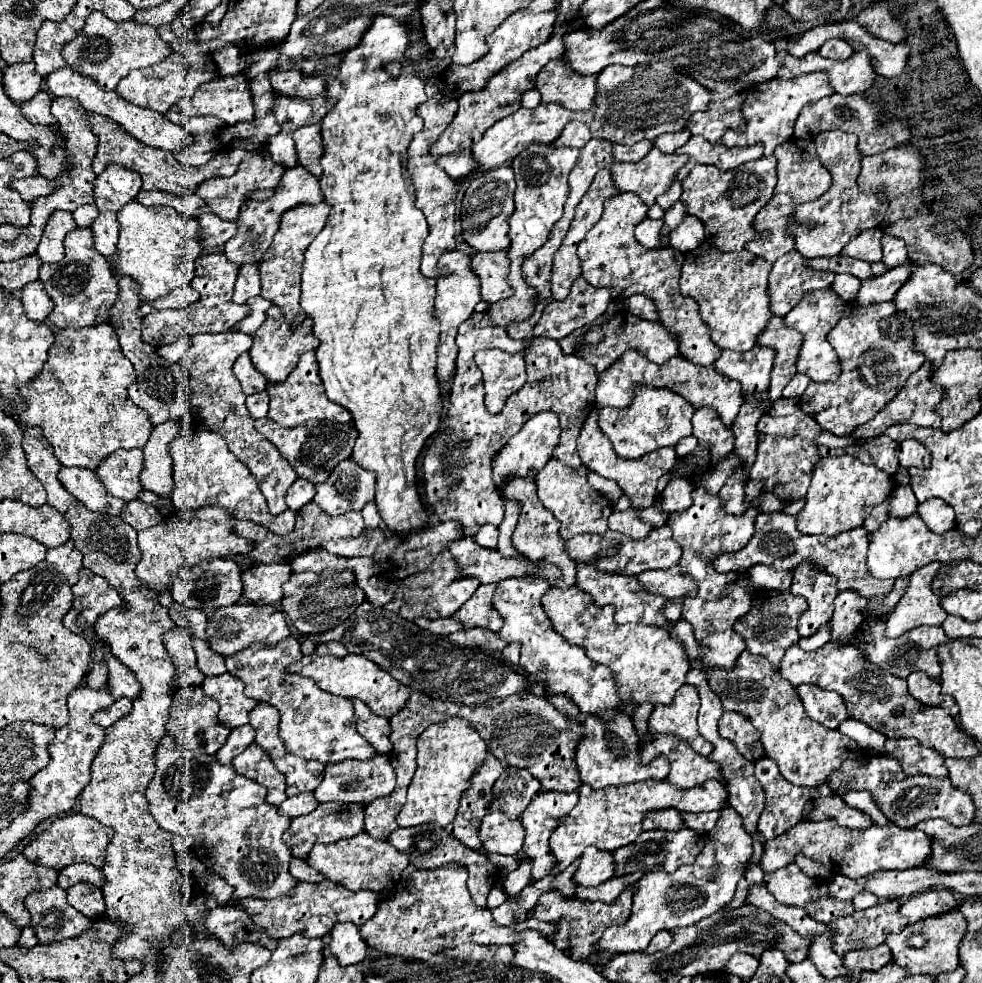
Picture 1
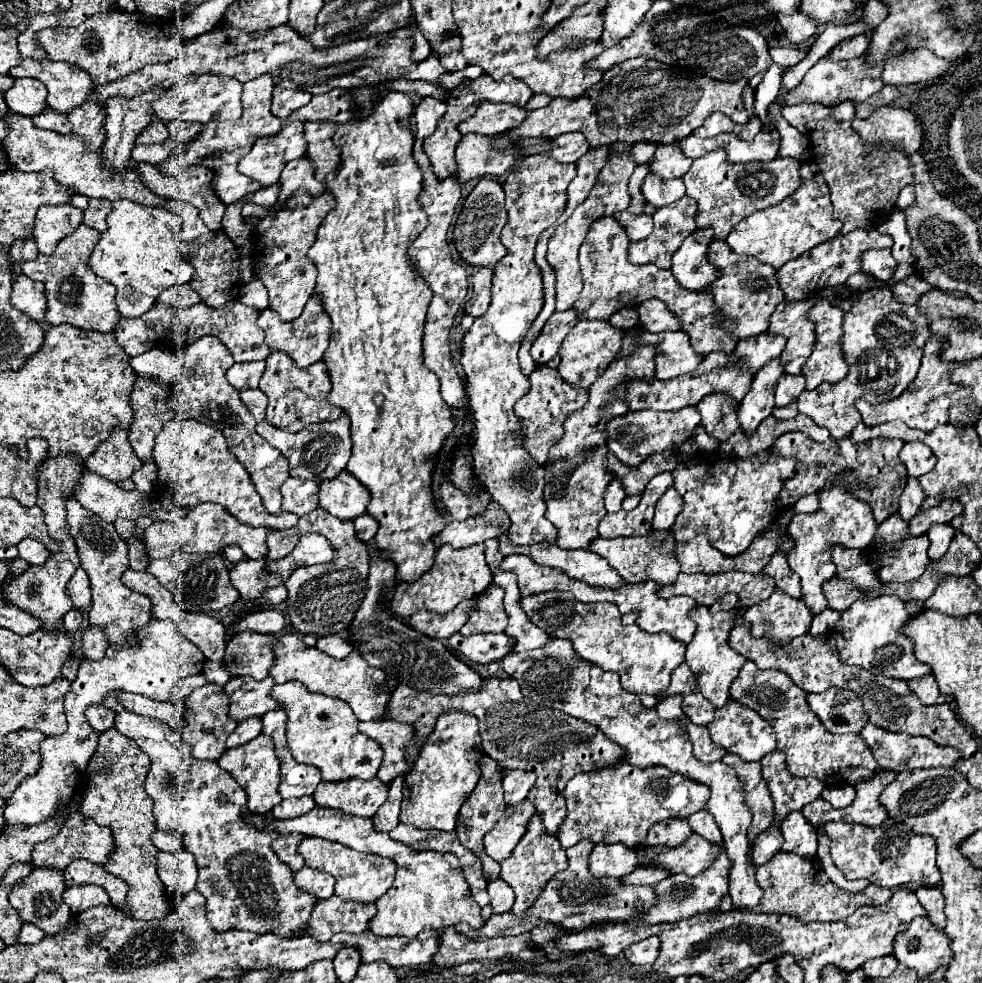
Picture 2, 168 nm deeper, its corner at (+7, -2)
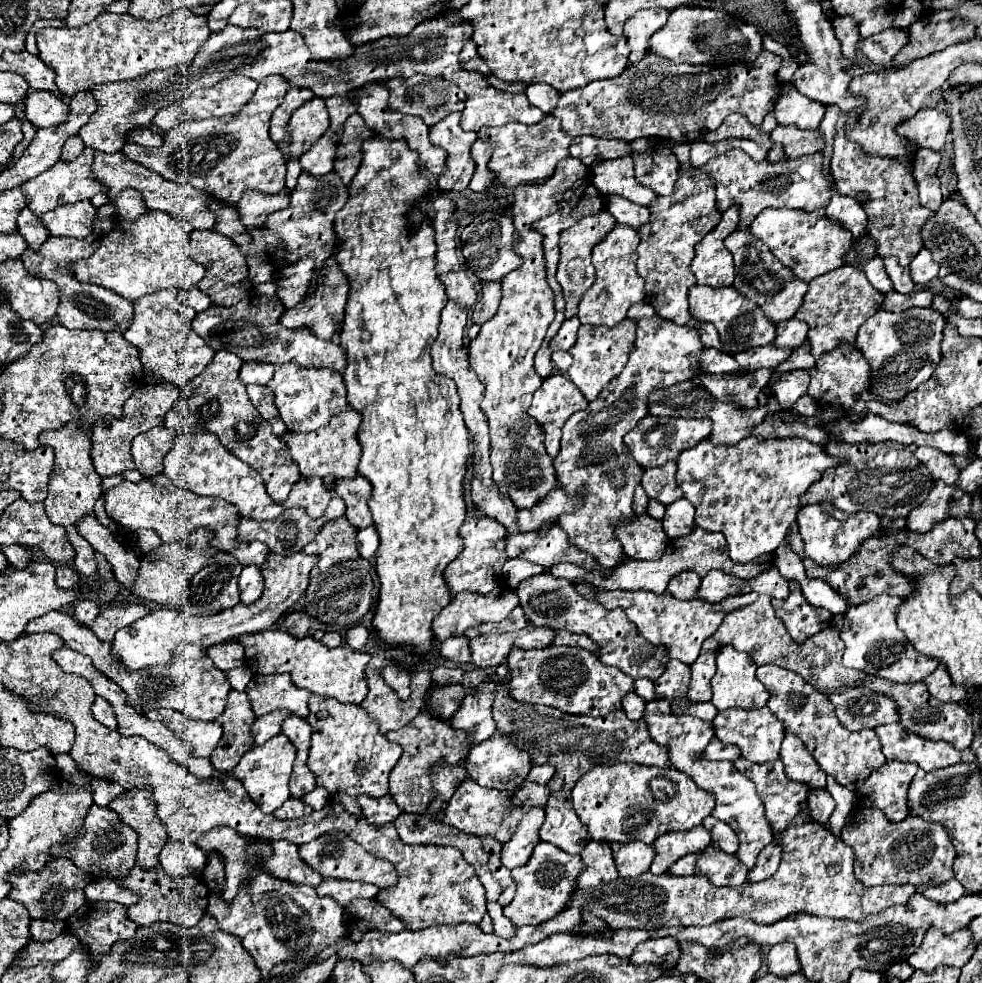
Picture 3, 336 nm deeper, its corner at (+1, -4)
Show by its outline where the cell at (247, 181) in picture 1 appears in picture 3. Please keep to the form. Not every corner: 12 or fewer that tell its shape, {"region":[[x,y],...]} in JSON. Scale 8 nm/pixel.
{"region":[[324,99],[306,101],[290,119],[294,141],[278,145],[298,159],[328,129]]}

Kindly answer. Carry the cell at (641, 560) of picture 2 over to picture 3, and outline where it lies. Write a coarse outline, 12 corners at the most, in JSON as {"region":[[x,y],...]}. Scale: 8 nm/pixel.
{"region":[[690,571],[678,573],[668,593],[690,601],[698,597],[700,577]]}

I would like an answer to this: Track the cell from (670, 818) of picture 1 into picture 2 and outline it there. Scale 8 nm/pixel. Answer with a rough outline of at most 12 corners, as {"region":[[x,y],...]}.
{"region":[[686,819],[650,827],[644,845],[680,845],[692,829]]}

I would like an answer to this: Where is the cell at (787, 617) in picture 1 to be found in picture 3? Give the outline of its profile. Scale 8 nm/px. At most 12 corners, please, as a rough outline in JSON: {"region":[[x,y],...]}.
{"region":[[798,581],[790,595],[774,599],[776,617],[792,639],[804,643],[826,629],[830,611],[804,599]]}

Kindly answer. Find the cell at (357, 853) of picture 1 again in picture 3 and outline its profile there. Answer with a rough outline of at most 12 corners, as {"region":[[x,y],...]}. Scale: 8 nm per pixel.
{"region":[[346,833],[300,845],[304,863],[324,879],[398,881],[394,865]]}

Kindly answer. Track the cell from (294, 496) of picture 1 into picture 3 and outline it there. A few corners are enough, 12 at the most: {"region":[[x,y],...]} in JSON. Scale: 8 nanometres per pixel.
{"region":[[318,477],[294,483],[284,507],[306,507],[320,517],[330,493]]}

